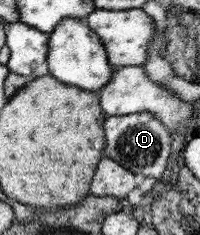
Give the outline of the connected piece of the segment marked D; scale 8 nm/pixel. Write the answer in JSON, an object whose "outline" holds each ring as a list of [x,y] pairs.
{"outline":[[[151,113],[110,116],[105,121],[105,134],[108,139],[106,157],[124,166],[133,174],[154,176],[159,181],[175,147],[171,134],[161,119]]]}

